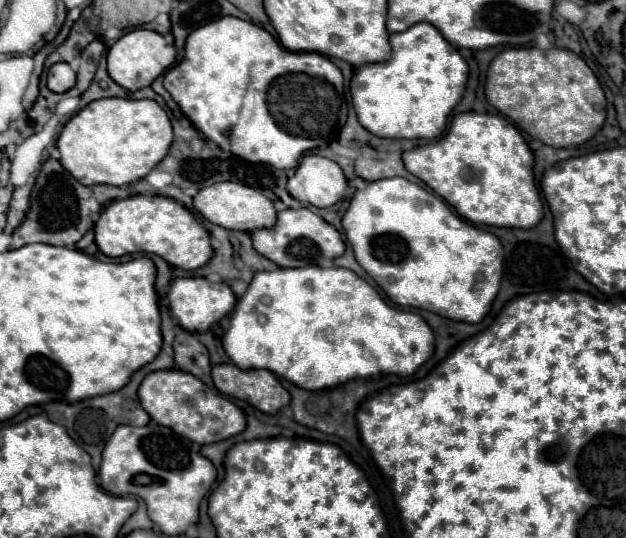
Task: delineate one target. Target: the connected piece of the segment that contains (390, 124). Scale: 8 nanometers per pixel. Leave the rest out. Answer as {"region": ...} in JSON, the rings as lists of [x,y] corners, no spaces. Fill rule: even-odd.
{"region":[[[415,23],[407,31],[391,33],[391,57],[355,71],[349,91],[359,123],[377,137],[435,139],[447,127],[451,109],[459,103],[467,83],[467,63],[431,23]]]}

